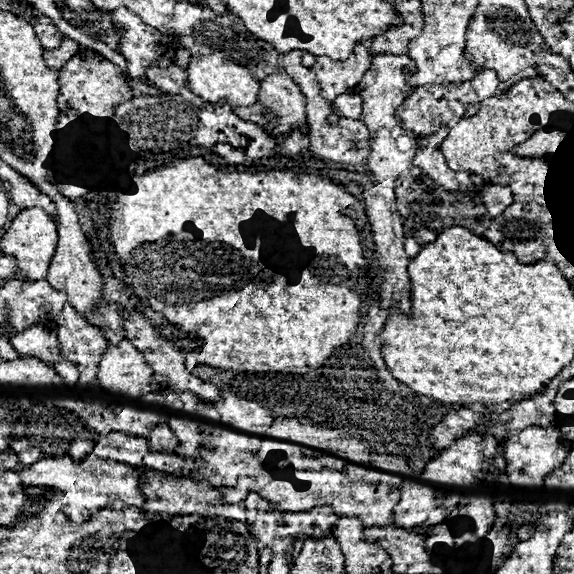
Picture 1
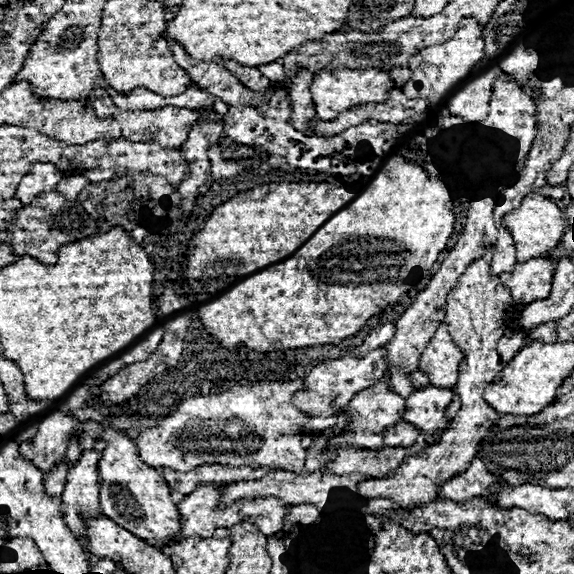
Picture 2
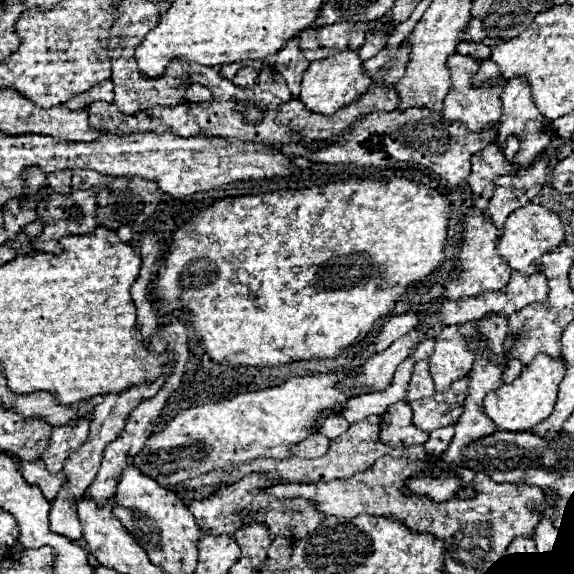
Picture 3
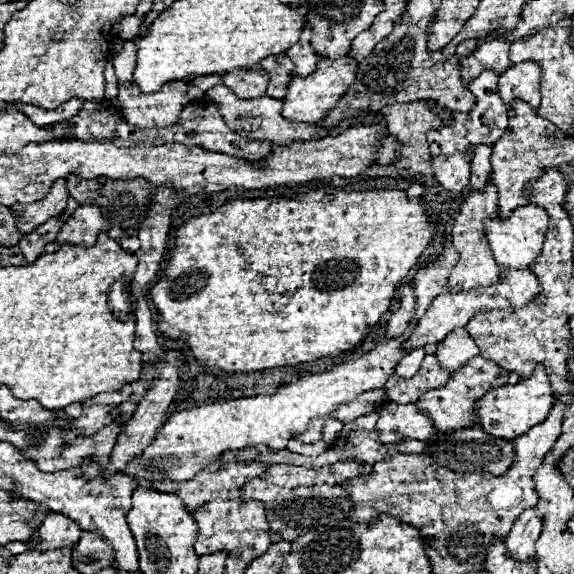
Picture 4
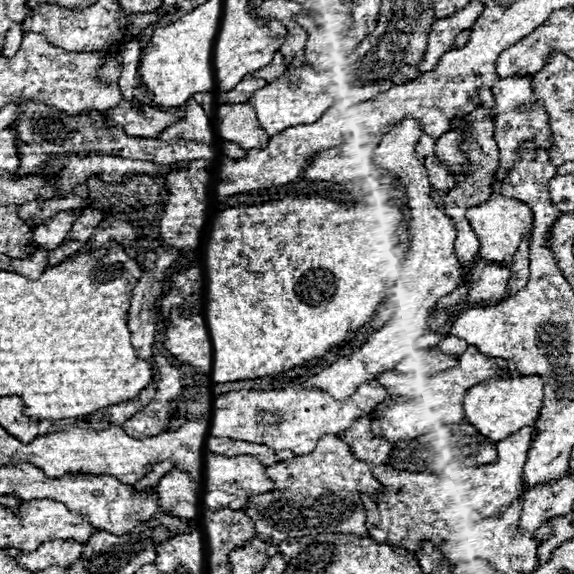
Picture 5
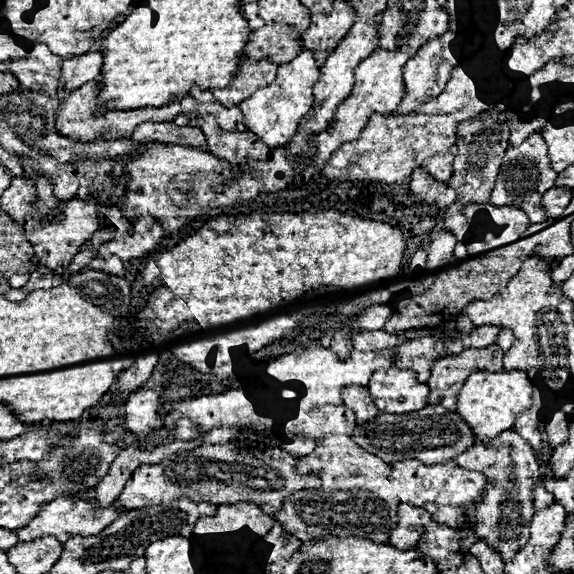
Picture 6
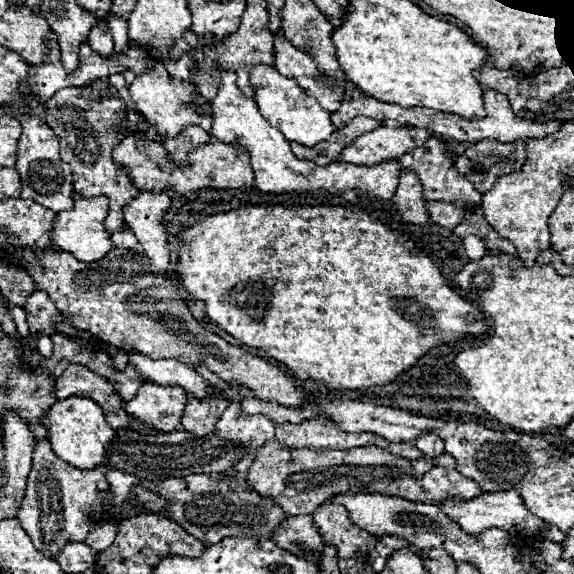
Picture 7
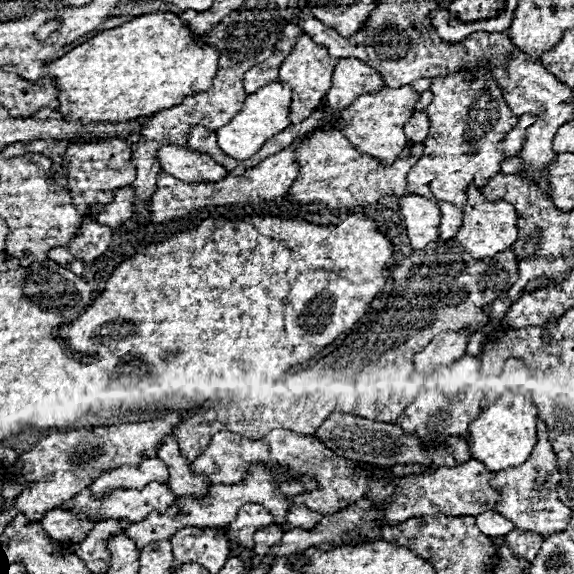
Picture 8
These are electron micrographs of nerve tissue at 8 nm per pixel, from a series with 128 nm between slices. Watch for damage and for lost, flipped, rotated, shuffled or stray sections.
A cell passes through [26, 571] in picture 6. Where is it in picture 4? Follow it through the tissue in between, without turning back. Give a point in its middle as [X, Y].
[58, 531]

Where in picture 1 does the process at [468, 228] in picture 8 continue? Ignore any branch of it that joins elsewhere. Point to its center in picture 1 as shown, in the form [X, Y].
[32, 239]

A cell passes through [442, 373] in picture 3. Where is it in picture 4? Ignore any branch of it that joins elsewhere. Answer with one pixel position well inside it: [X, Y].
[453, 353]

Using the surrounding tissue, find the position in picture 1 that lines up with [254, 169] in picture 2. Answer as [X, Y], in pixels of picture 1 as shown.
[329, 164]

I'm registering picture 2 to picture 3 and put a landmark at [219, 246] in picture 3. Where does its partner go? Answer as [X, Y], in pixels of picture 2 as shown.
[225, 253]

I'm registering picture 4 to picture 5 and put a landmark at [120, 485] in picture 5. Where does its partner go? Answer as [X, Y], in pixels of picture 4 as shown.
[105, 478]

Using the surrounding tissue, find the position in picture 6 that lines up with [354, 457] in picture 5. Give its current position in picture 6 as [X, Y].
[351, 432]

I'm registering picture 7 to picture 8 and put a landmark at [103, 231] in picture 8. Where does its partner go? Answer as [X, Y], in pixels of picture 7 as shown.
[450, 224]

